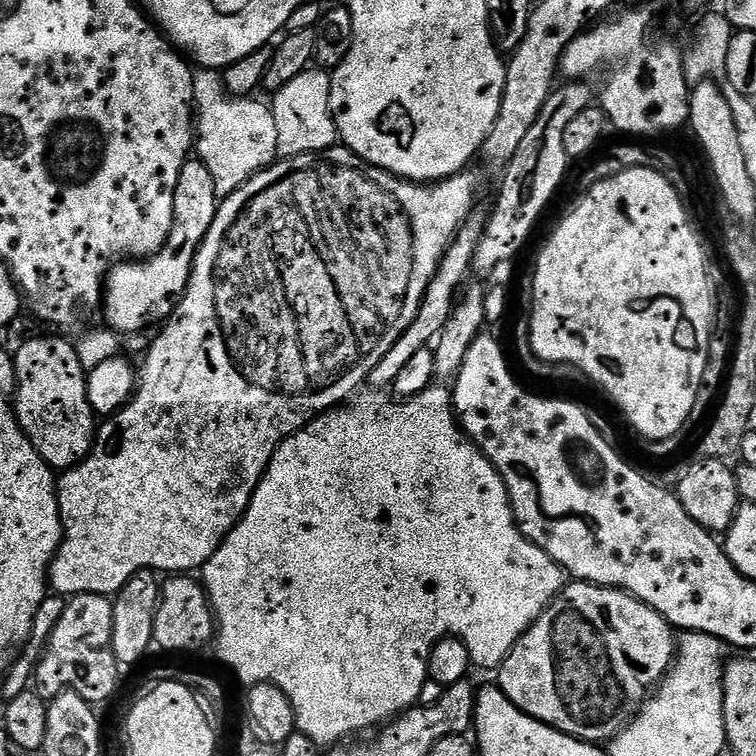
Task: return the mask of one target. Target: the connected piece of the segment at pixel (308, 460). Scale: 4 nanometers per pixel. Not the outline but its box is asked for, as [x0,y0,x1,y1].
[202,386,566,746]

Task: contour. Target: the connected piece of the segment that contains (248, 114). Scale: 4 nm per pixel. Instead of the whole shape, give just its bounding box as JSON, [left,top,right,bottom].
[194,87,278,198]

